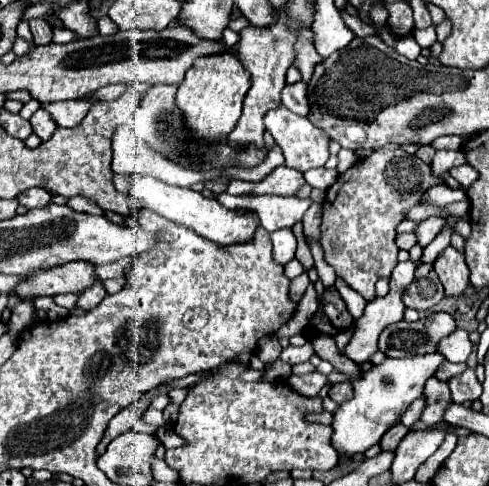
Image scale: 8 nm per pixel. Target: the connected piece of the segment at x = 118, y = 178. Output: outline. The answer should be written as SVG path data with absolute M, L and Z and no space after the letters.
M114 173L113 184L118 192L128 193L128 189L130 189L130 183L132 183L132 179L134 179L132 175Z

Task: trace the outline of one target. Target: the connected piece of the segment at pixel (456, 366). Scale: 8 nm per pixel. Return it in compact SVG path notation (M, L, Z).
M444 361L444 363L438 367L438 371L436 371L434 377L440 379L440 381L448 381L450 377L460 375L464 369L466 369L466 363L450 363L450 361Z

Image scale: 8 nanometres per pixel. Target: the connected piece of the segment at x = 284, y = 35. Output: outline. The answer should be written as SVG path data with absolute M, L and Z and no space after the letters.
M278 19L272 27L246 27L240 31L240 43L238 43L238 55L244 63L244 67L252 75L252 87L246 93L244 99L244 111L242 117L236 123L236 129L228 135L228 143L238 149L240 145L254 143L256 147L264 147L264 115L280 105L280 93L286 83L286 71L290 67L290 59L294 57L294 35L282 27L282 19Z

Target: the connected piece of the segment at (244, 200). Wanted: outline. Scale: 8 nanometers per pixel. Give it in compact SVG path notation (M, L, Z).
M218 195L216 197L224 207L228 209L242 209L242 211L254 211L260 219L260 225L274 233L278 229L294 227L306 209L314 203L308 199L298 197L278 197L278 195L256 195L256 197L234 197L234 195Z

